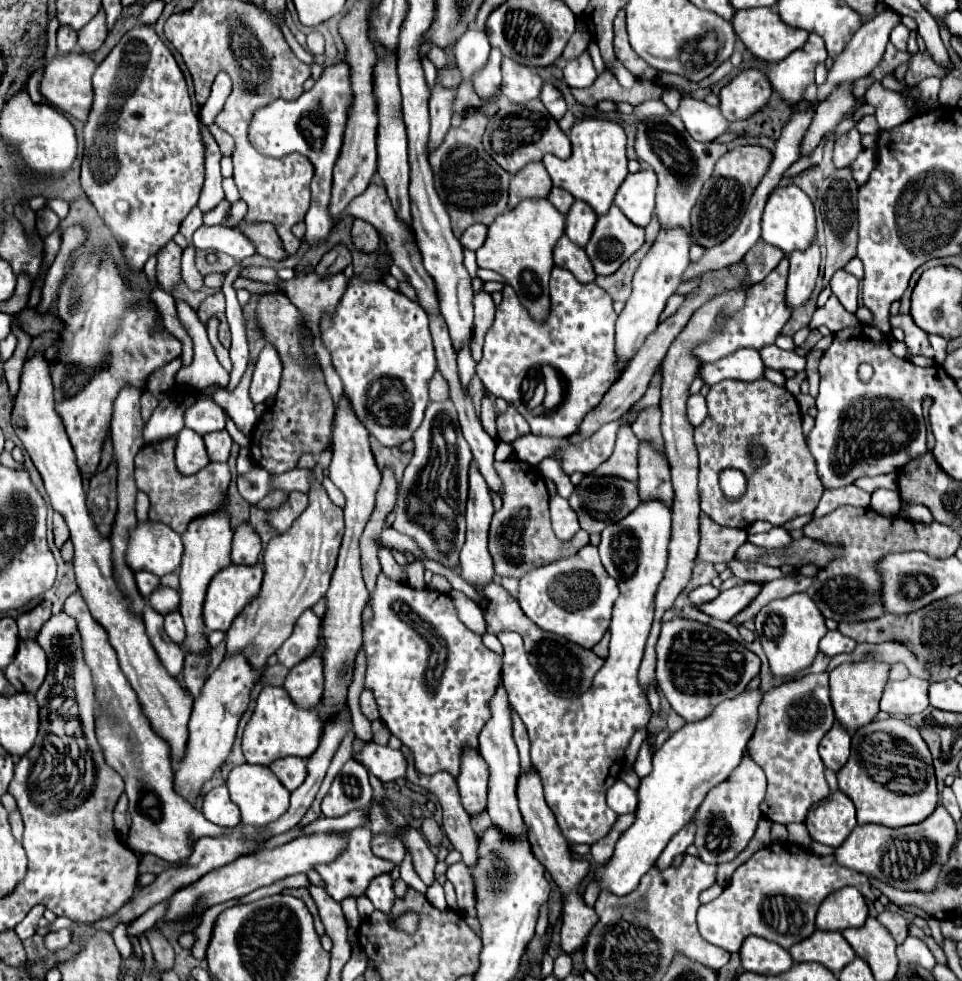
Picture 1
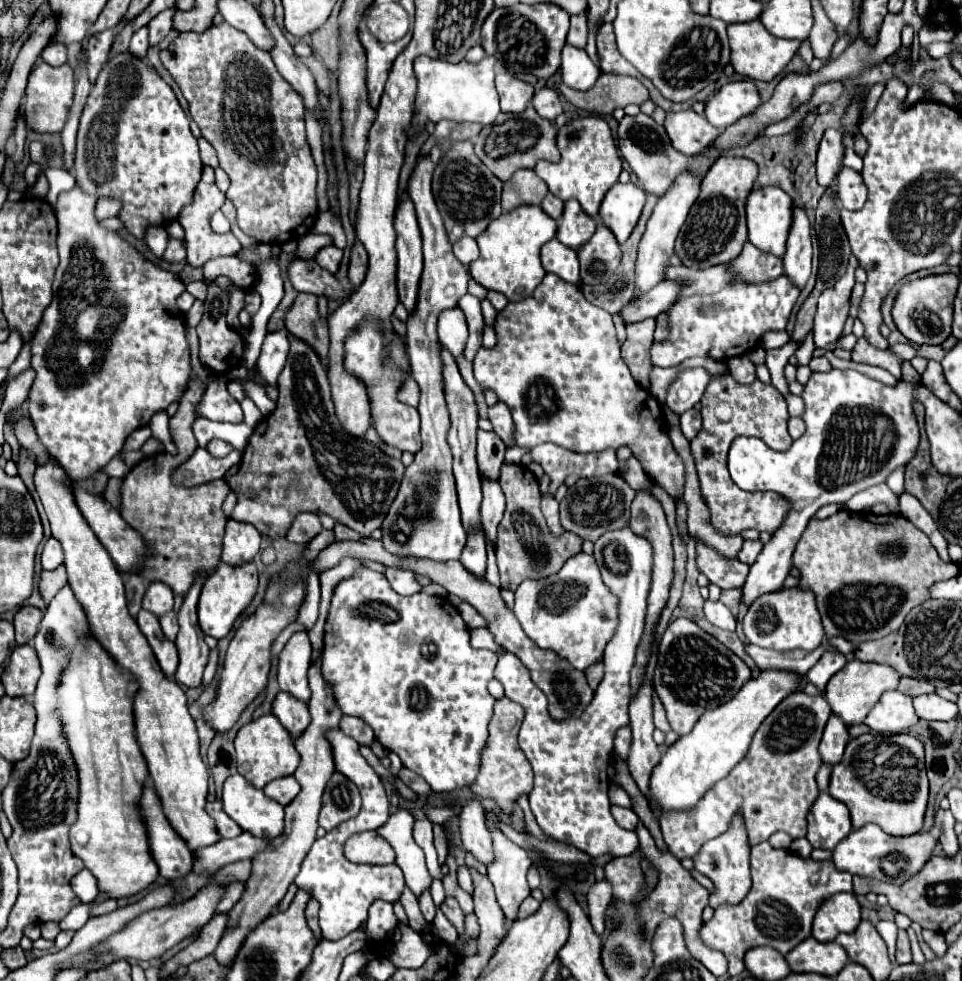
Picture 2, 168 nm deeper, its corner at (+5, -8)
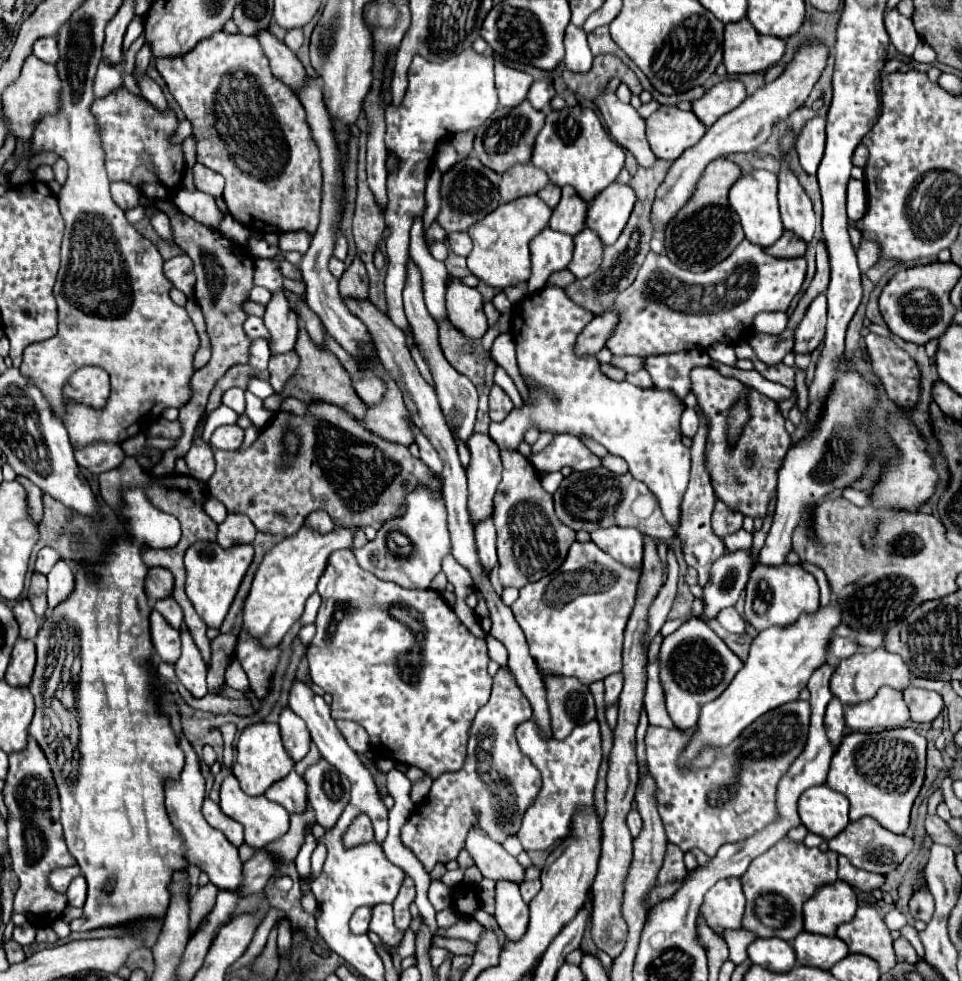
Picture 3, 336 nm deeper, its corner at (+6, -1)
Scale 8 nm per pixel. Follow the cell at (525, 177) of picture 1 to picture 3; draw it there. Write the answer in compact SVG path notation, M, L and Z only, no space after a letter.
M514 164L500 178L500 196L502 202L512 202L520 196L536 194L548 184L546 172L528 164Z

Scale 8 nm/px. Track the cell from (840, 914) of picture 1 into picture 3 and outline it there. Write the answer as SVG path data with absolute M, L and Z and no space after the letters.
M838 880L820 888L804 904L804 928L812 934L836 936L836 928L856 914L856 894L850 884Z

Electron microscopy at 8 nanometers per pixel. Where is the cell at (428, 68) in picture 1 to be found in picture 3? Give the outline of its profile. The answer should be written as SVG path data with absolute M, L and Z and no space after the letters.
M444 138L438 146L436 146L436 158L434 158L436 166L440 168L440 172L446 172L448 168L452 168L458 162L458 152L454 150L454 146L450 144L448 138Z

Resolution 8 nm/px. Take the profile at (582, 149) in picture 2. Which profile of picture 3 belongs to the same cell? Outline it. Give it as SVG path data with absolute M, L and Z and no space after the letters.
M576 106L558 112L548 112L546 124L536 138L530 162L536 168L544 170L552 184L570 184L576 188L582 200L590 202L596 194L600 194L618 178L618 172L624 168L624 150L610 138L592 108Z

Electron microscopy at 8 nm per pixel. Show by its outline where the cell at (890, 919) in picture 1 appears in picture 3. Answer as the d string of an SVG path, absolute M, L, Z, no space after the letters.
M900 936L900 938L894 940L894 952L896 952L896 960L898 962L910 962L910 964L914 964L914 960L918 960L916 950L912 948L912 944L904 936Z

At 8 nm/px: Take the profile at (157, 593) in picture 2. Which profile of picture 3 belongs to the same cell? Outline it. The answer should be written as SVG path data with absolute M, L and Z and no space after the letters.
M150 568L146 576L146 596L150 602L168 598L174 588L174 578L166 568Z

